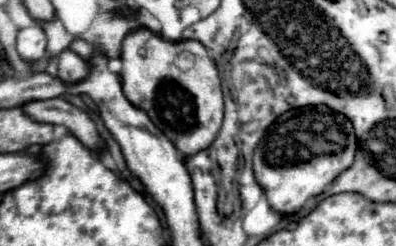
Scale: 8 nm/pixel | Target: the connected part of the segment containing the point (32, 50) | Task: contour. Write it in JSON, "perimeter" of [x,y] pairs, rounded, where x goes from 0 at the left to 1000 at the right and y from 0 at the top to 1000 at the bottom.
{"perimeter":[[[73,106],[58,114],[43,138],[43,211],[58,252],[83,260],[114,228],[119,195],[119,138],[109,130],[104,106]]]}

